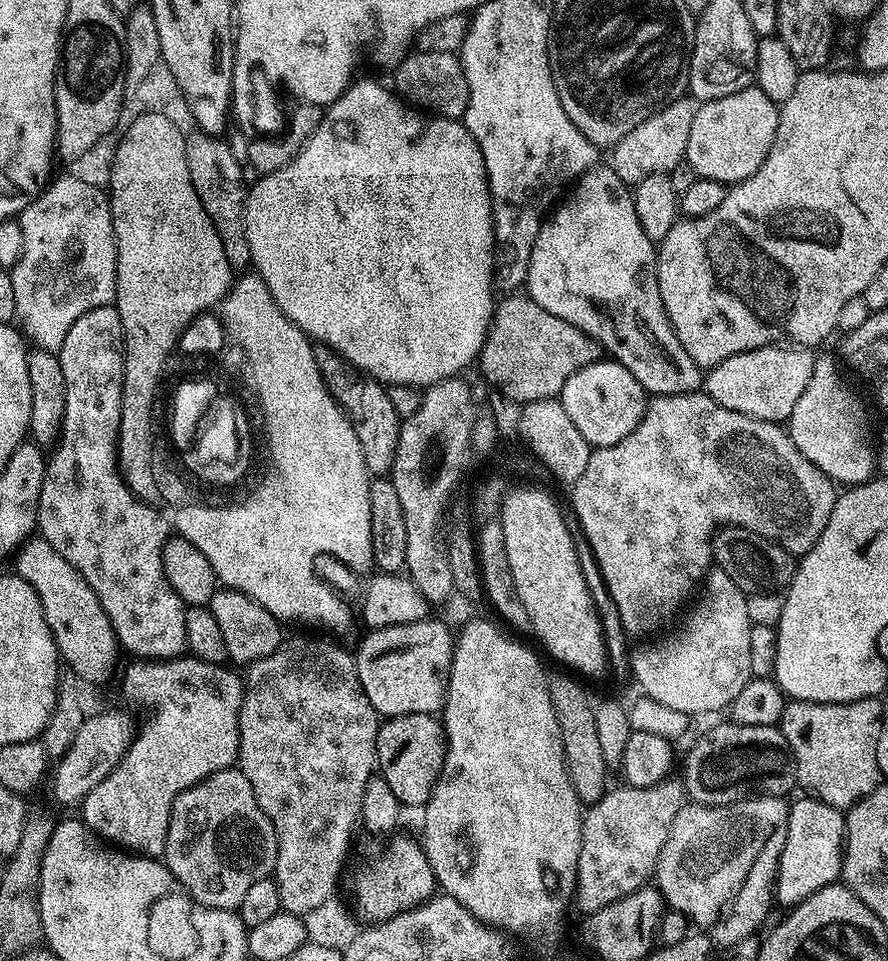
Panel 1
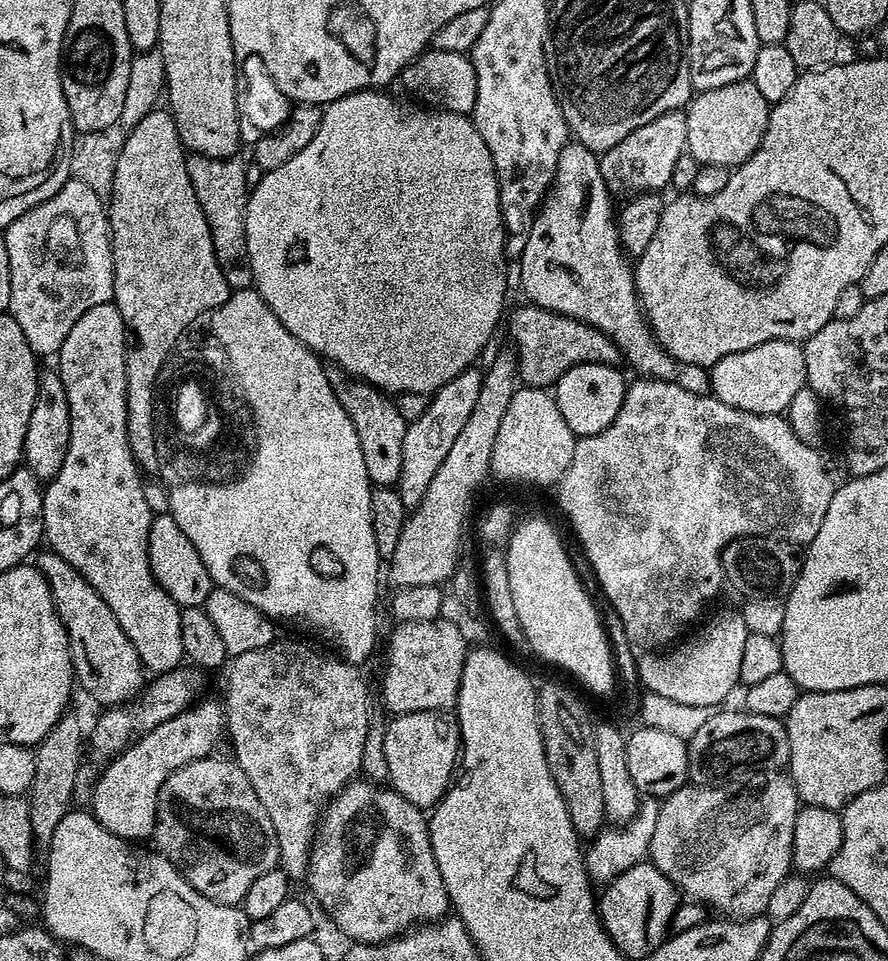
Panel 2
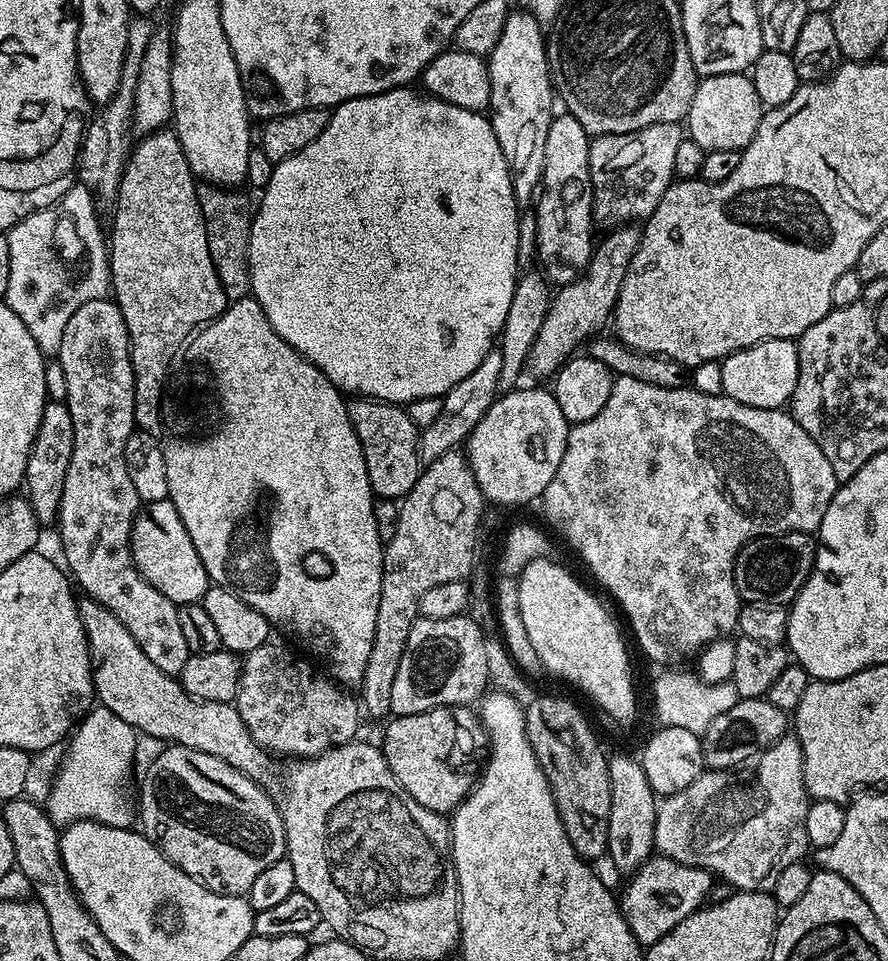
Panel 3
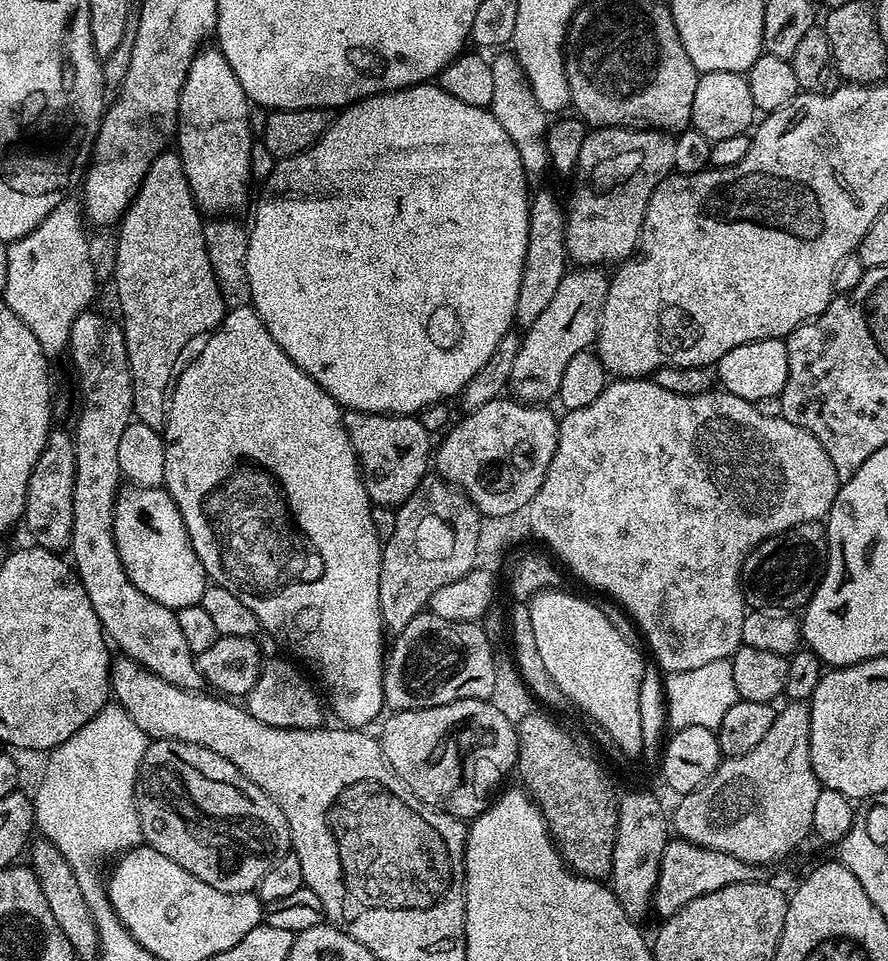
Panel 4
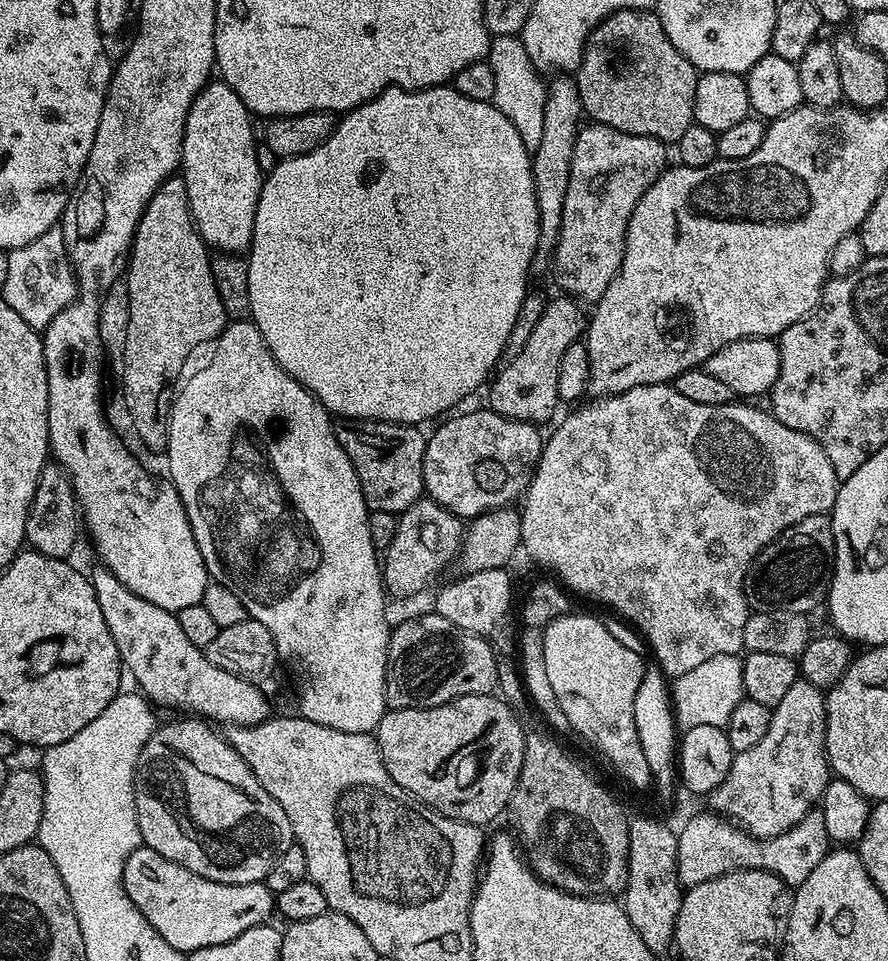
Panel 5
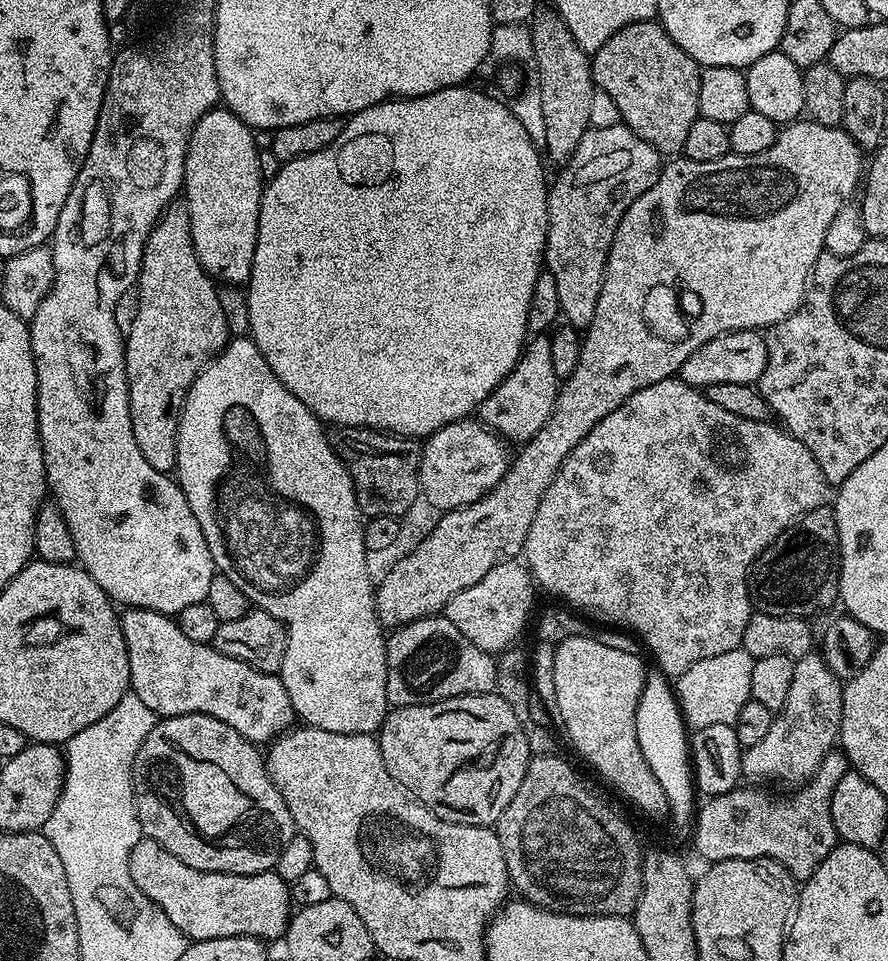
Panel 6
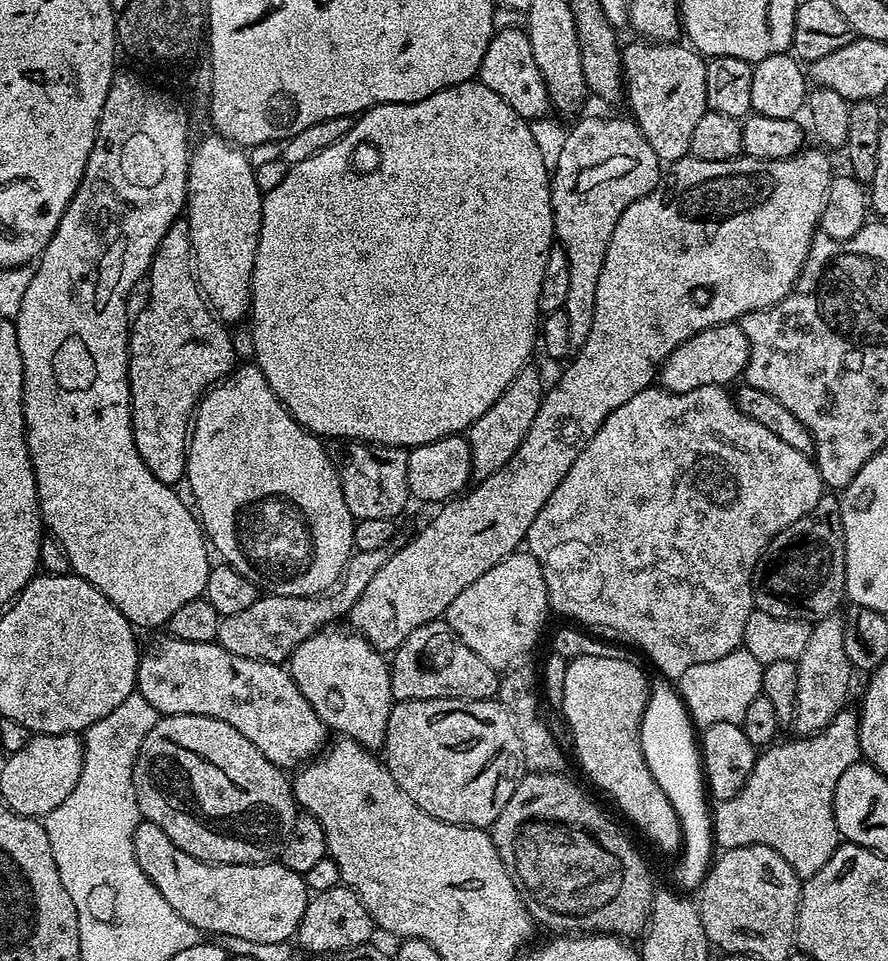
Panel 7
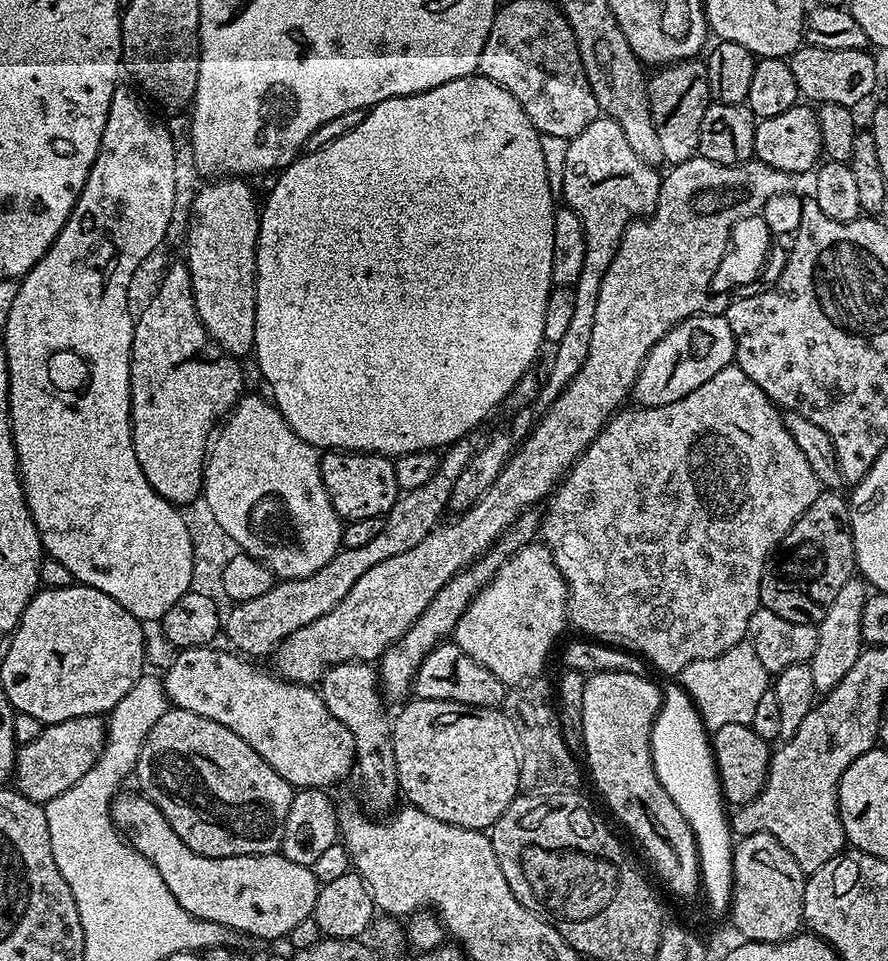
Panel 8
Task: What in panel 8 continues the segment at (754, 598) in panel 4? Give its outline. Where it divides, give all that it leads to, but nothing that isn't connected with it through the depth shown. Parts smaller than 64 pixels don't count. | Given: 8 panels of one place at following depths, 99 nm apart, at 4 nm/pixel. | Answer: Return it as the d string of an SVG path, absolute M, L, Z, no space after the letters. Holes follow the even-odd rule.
M836 490L820 491L810 510L785 534L760 581L761 605L790 622L819 625L830 602L838 598L838 590L857 571L852 527L848 521L850 504L840 495Z

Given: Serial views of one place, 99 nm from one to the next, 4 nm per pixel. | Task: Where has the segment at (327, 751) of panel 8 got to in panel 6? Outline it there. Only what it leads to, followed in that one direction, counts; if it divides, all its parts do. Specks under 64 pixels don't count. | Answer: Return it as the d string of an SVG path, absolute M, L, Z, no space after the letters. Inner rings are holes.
M128 608L125 613L120 616L120 625L130 658L130 691L142 698L142 703L150 706L156 717L206 714L210 718L218 718L218 722L226 722L226 726L238 730L242 738L251 740L257 746L267 745L293 727L297 719L296 711L292 708L286 686L282 686L279 675L260 672L238 658L222 654L211 644L190 642L190 638L182 634L171 616L163 616L160 612L145 608Z

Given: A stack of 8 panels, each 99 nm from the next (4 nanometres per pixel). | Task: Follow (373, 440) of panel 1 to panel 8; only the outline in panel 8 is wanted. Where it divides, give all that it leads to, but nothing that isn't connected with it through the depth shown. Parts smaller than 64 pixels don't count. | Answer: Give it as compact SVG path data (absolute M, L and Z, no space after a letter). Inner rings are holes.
M328 450L321 455L320 473L326 486L326 494L330 496L334 510L344 522L358 518L385 517L398 495L394 463L387 456L371 452Z

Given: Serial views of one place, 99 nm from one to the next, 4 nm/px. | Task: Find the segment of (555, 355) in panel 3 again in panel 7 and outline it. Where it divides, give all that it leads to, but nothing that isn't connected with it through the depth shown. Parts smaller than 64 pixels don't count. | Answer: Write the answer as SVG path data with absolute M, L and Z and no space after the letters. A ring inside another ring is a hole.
M525 366L514 382L510 382L502 398L498 398L498 402L494 402L494 406L490 406L482 418L468 427L466 439L472 454L472 475L477 481L483 482L487 476L493 476L506 466L506 462L510 462L510 458L514 458L518 446L524 444L526 434L534 426L534 418L540 413L540 403L545 395L546 384L540 381L539 374L532 366Z

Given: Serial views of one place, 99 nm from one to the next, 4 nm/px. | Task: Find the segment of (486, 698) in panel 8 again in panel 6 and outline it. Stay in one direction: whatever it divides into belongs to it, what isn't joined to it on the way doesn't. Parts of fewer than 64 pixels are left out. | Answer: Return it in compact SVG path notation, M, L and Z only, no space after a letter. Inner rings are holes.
M443 614L424 616L401 624L387 637L386 694L392 708L407 704L433 704L455 696L477 696L496 686L496 662L491 652L483 652Z

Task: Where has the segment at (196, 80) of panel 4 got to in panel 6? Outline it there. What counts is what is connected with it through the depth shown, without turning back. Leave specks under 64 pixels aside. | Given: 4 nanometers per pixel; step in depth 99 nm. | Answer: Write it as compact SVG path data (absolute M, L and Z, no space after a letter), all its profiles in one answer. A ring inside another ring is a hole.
M223 106L211 108L193 128L184 159L182 196L188 205L198 262L209 276L224 280L220 282L228 286L247 285L254 266L262 179L260 156L252 136L253 129L231 110Z

